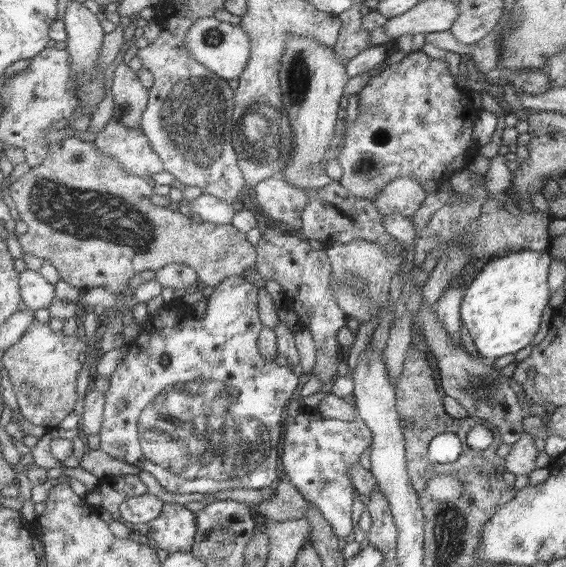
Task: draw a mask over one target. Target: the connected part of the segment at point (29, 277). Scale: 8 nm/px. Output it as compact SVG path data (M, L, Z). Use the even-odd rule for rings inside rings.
M27 269L20 274L20 291L26 310L32 312L48 309L55 300L55 285L49 284L38 272Z

